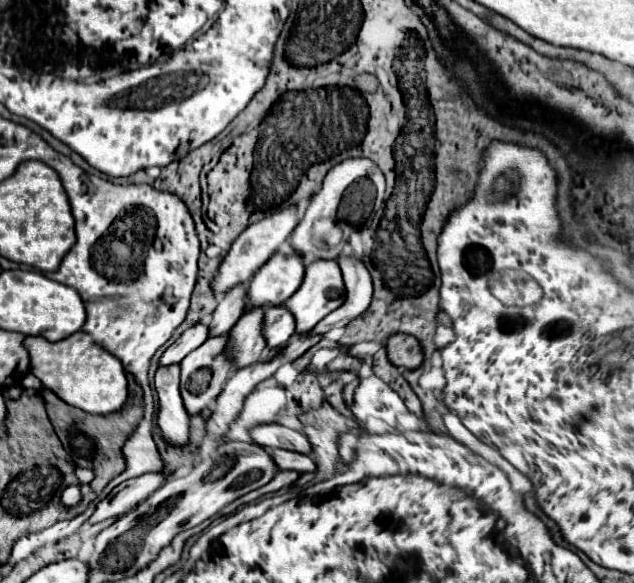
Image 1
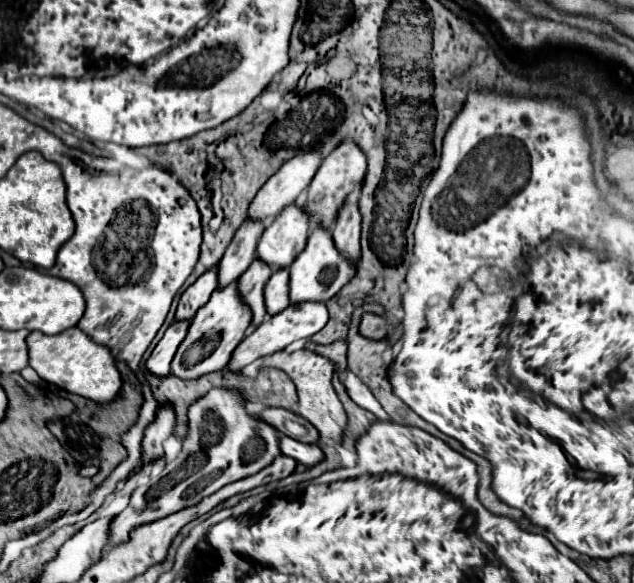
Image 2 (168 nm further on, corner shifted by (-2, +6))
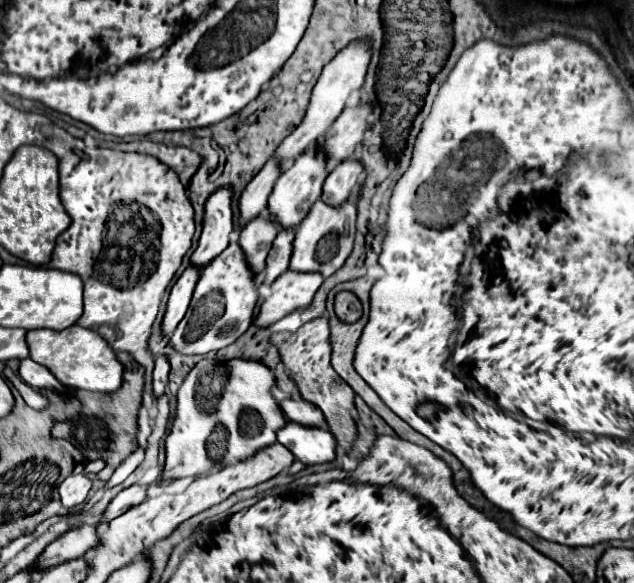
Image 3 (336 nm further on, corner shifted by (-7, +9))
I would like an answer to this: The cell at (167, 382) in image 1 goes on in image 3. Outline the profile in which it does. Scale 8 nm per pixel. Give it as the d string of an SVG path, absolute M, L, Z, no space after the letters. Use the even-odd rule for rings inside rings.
M190 266L174 284L174 288L170 292L170 300L168 300L168 310L166 310L166 316L162 322L162 334L166 338L170 338L174 334L176 326L188 312L188 302L192 300L192 290L198 282L198 276L200 276L200 272L194 266Z

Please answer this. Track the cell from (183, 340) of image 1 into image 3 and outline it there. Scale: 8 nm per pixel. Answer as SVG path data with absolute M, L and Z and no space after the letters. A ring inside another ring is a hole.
M230 188L216 190L206 202L204 214L204 230L198 242L198 248L192 254L192 264L202 270L228 246L232 230L232 210L230 210Z

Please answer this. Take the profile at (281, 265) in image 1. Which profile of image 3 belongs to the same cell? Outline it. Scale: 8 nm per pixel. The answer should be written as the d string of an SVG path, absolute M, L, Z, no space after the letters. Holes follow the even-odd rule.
M312 152L302 154L292 168L280 174L270 194L268 210L272 222L278 222L284 230L296 230L296 226L300 226L300 222L304 220L304 214L308 214L308 210L312 208L312 202L316 202L316 198L322 196L322 186L326 176L328 176L328 160L322 152L318 152L318 156L312 156Z

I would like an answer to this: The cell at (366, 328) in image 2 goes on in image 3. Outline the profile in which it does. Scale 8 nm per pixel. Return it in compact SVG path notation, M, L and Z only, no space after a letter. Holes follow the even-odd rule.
M352 292L336 294L336 314L344 322L358 322L362 318L362 302Z

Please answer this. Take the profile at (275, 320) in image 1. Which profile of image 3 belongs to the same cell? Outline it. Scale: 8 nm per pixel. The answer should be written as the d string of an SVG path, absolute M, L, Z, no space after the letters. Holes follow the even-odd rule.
M284 230L276 236L266 262L266 272L264 272L266 286L272 286L270 282L276 282L276 278L280 278L280 274L284 274L284 270L290 268L288 262L292 256L292 238L294 238L294 232L290 230Z

